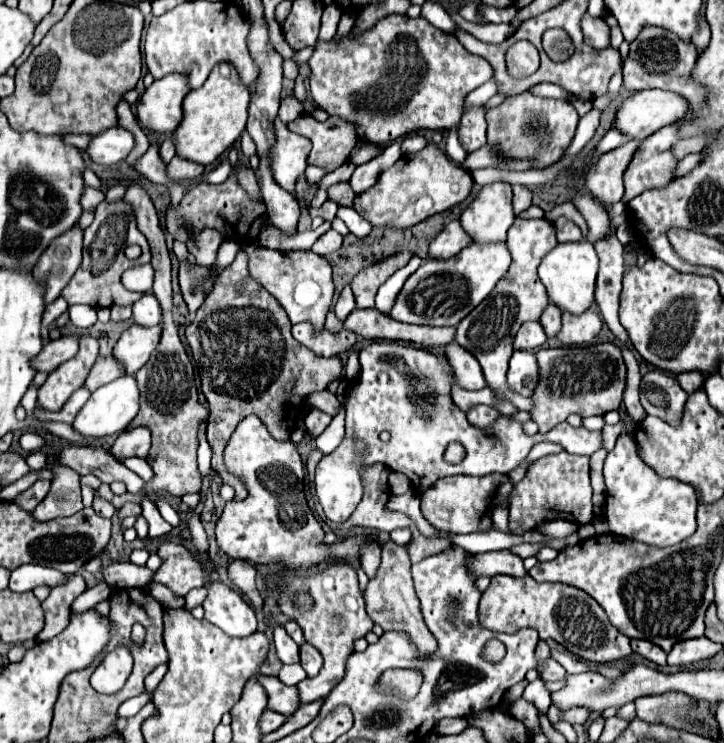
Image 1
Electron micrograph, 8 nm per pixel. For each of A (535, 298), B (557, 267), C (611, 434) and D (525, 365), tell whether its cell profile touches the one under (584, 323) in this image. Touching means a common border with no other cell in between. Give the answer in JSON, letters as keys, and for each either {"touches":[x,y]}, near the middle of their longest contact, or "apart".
{"A":"apart","B":{"touches":[579,313]},"C":"apart","D":"apart"}

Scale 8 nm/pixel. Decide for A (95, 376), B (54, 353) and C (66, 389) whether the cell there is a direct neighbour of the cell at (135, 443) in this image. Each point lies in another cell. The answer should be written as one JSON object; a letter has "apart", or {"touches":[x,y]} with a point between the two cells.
{"A":"apart","B":"apart","C":"apart"}

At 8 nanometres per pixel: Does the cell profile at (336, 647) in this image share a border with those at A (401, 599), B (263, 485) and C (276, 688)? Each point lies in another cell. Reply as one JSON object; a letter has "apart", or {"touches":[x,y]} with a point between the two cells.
{"A":{"touches":[365,608]},"B":{"touches":[305,566]},"C":{"touches":[298,694]}}

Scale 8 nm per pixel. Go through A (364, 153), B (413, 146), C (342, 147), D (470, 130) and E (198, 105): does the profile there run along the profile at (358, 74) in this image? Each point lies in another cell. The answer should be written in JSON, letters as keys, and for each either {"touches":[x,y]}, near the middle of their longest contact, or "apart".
{"A":{"touches":[370,142]},"B":{"touches":[407,133]},"C":{"touches":[348,123]},"D":{"touches":[461,115]},"E":"apart"}

